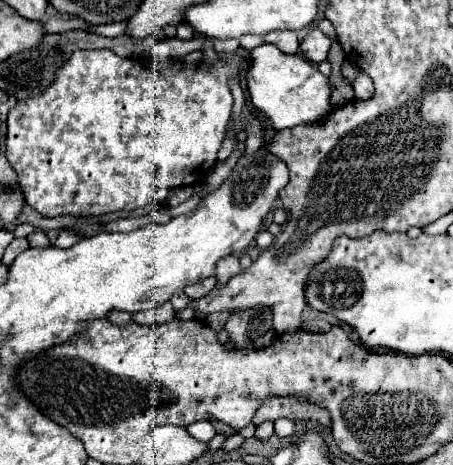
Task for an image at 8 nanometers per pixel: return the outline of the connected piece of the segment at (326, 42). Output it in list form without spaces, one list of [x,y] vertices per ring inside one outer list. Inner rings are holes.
[[[309,30],[307,36],[303,38],[301,42],[301,54],[313,62],[313,64],[319,64],[323,60],[327,60],[327,52],[329,52],[329,46],[331,46],[331,40],[321,32],[321,30]]]

